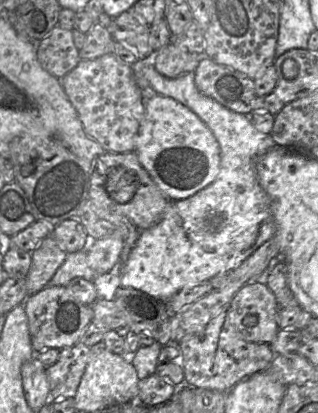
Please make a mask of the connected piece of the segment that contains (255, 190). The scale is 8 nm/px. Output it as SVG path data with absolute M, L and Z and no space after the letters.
M148 64L142 69L142 75L152 92L171 97L191 109L211 130L220 146L220 170L215 180L186 199L170 201L161 220L140 231L139 238L123 266L120 287L134 288L166 302L184 288L208 283L217 275L237 269L254 251L275 235L271 202L258 181L256 161L277 145L270 133L261 133L252 125L250 114L236 113L201 93L195 85L194 72L177 78L167 78L161 75L154 65Z

